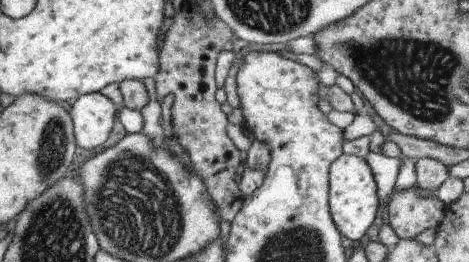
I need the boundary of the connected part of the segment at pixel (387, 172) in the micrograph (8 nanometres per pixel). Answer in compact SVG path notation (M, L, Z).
M369 151L364 158L371 170L373 181L375 182L375 195L377 196L377 205L388 198L394 188L396 176L399 168L397 157L386 157L383 154L377 154Z

